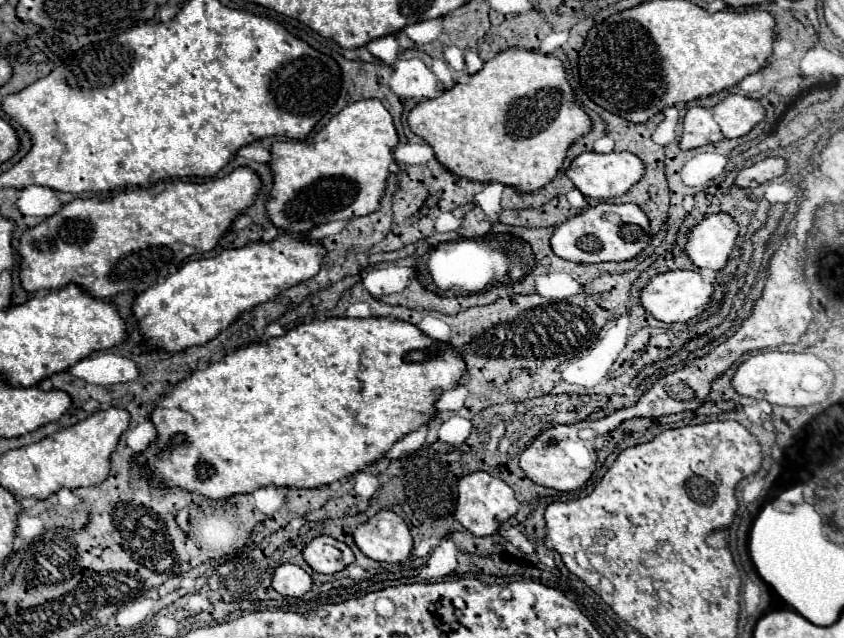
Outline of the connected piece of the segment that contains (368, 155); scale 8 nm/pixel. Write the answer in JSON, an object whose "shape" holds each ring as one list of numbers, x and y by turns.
{"shape":[[359,100,359,102,353,102,353,104,347,104,337,116,333,116,327,126,323,126,315,136,311,138,305,138,301,142,297,140,277,140,271,144,271,172,273,172,273,186,271,186,271,194,267,198,267,204,265,204,265,212,267,212,267,218,269,222,275,226,275,228,281,228,281,230,287,230,287,232,293,232,293,234,299,234,299,232,307,232,319,224,327,224,327,222,335,222,335,220,351,220,351,218,357,218,357,216,365,216,365,214,371,214,377,210,379,206,379,200,383,196,383,188,385,188,385,180,389,176,389,164,393,162,393,156,391,156,391,150,393,146,397,144,397,132,395,132,395,126,393,126,393,118,391,114,385,110,385,106,379,102,379,100]]}

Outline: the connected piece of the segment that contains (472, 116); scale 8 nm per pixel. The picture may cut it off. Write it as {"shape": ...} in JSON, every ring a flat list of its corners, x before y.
{"shape":[[509,48,487,60,485,66,467,82,455,84,437,98,419,102,409,112,407,122,411,132,427,140,435,150,435,158,457,178,473,182,499,182,513,186,519,194,533,194,549,184,563,166,567,148,591,128,587,114,575,104,563,64,553,56,517,48]]}

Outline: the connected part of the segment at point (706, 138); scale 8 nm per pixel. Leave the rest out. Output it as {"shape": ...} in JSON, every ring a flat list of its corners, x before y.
{"shape":[[701,106,689,108,683,118,683,136,681,136,679,148,691,150,719,140,723,140,723,134,711,116,711,110]]}

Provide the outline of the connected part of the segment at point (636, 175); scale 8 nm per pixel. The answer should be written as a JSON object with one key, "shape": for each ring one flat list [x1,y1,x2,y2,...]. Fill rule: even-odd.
{"shape":[[583,152,581,156,577,156,571,162,571,166,567,170,567,178,575,184,575,188,583,196,589,196,589,198,613,198,613,196,625,194,635,182,639,182,643,172,645,172,643,162,631,152,609,152,609,154]]}

